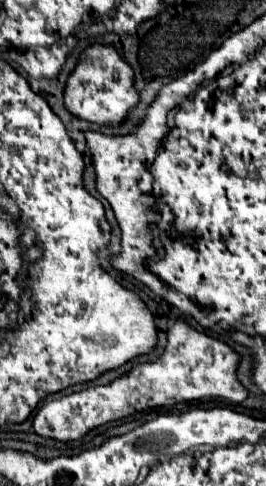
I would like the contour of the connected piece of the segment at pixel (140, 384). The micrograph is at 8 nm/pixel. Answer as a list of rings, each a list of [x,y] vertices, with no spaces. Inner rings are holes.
[[[176,320],[168,330],[166,354],[162,358],[158,358],[156,362],[134,366],[130,374],[114,380],[110,386],[88,388],[64,396],[60,400],[46,402],[34,416],[34,432],[42,438],[72,442],[80,440],[96,426],[156,406],[172,406],[176,402],[198,400],[208,396],[226,398],[230,402],[242,402],[248,396],[248,390],[236,378],[238,364],[240,354],[232,350],[226,342],[194,330],[184,320]]]

